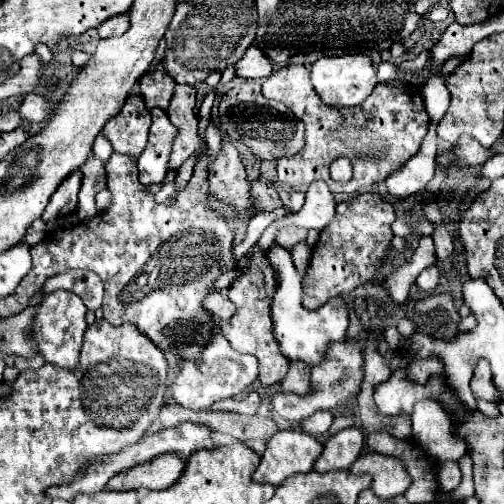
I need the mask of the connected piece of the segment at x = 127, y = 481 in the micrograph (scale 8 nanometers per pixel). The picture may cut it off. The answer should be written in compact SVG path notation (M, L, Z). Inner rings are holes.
M160 454L144 464L132 466L124 472L112 476L106 484L112 492L128 492L128 490L166 490L172 482L176 482L182 474L184 460L176 454Z

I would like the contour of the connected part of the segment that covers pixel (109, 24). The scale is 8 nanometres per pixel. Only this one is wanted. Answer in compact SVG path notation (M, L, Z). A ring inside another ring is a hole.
M128 14L112 16L112 18L108 18L106 22L102 22L102 24L98 26L98 34L100 34L100 38L120 36L120 34L124 34L124 32L128 30L128 26L130 26L130 18L128 18Z

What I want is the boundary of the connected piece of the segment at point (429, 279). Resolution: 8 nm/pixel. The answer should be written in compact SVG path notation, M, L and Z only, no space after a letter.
M436 264L428 266L428 268L416 278L416 284L418 284L422 290L432 290L432 288L436 286L436 282L438 282L438 266L436 266Z

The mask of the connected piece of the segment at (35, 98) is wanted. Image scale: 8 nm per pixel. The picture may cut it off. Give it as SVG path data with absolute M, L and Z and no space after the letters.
M30 94L24 98L24 104L18 108L18 112L26 122L44 122L50 114L50 100L40 94Z

